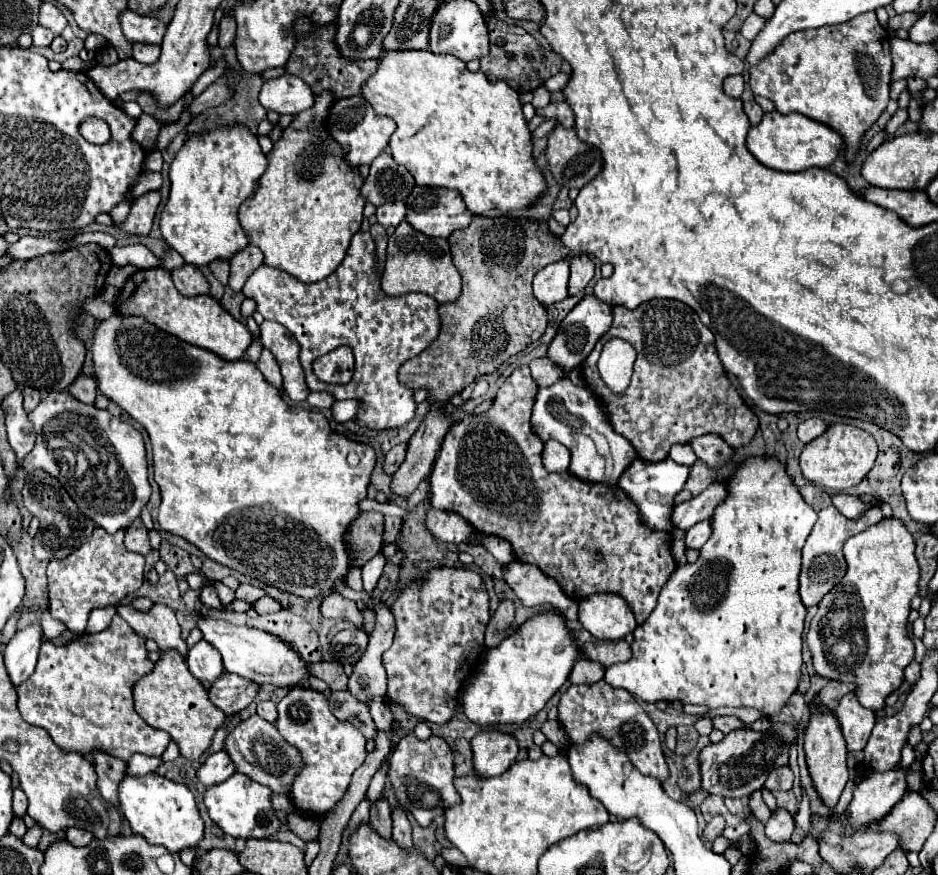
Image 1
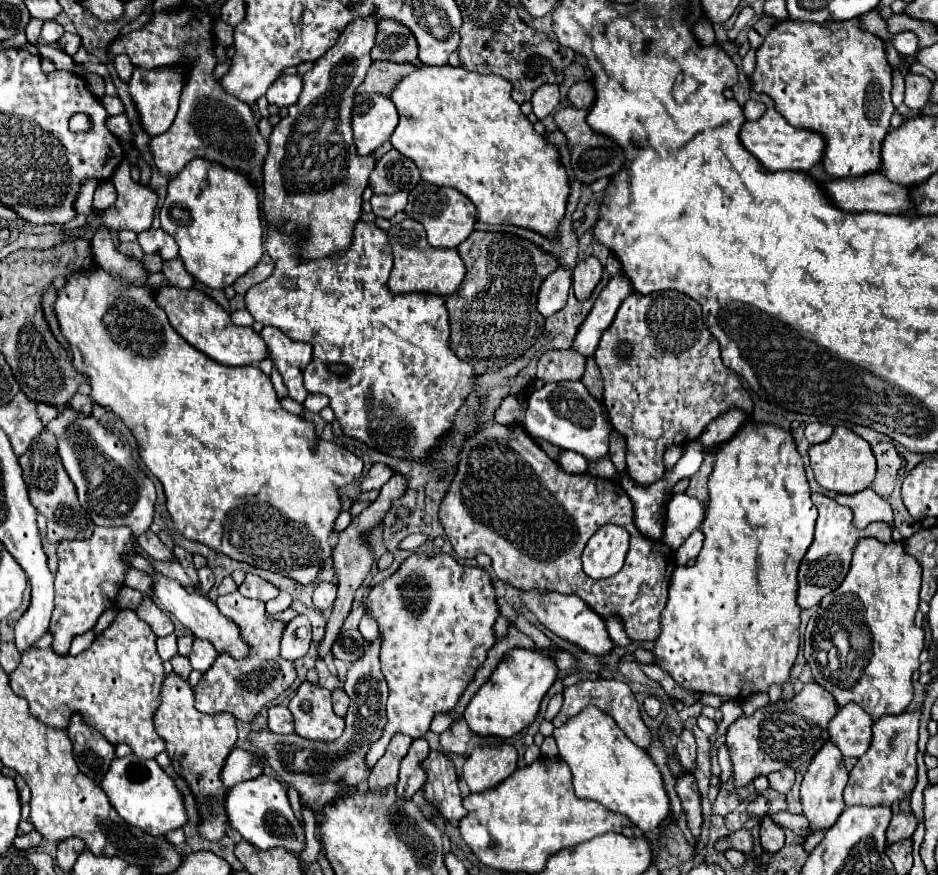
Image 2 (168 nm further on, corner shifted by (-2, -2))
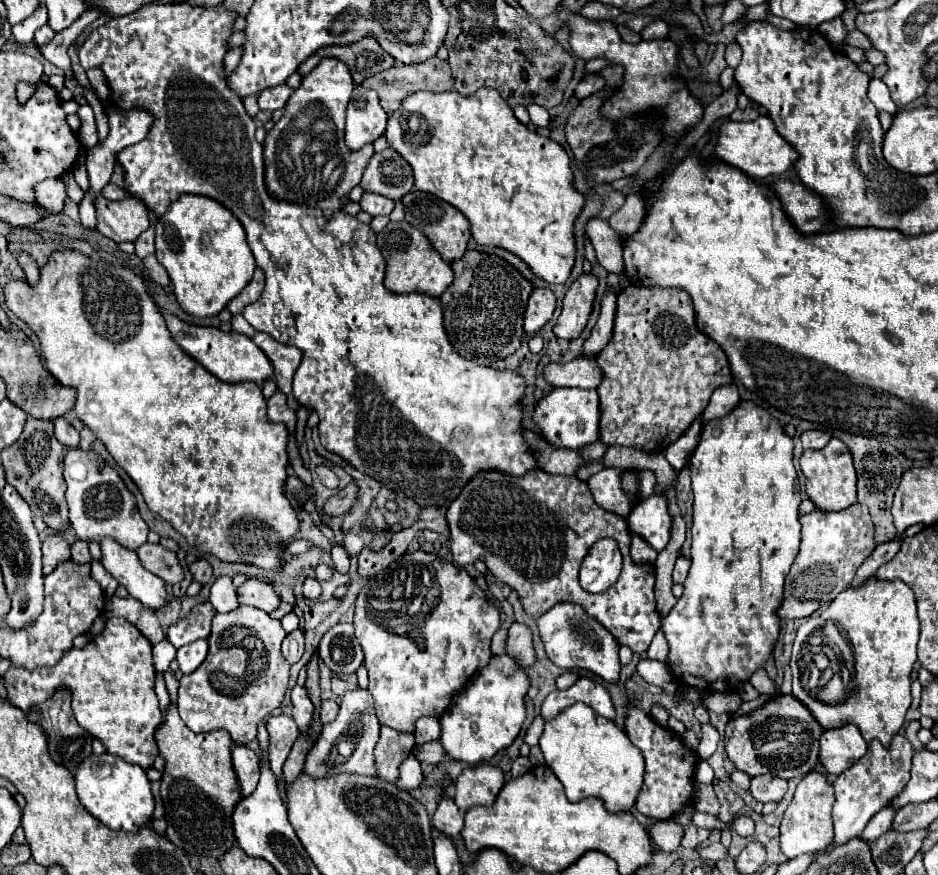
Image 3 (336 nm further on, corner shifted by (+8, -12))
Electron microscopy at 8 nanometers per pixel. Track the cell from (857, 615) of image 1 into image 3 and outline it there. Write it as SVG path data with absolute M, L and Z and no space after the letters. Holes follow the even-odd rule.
M868 577L862 585L842 591L830 603L830 607L820 613L820 617L808 617L800 625L794 637L794 649L792 649L792 659L790 659L792 695L800 699L812 711L812 715L824 729L854 723L858 725L866 741L878 739L884 747L888 747L892 735L898 733L900 727L904 725L906 711L912 703L910 673L912 673L912 665L916 663L918 635L920 635L920 629L918 629L918 617L916 617L914 591L906 587L906 583L900 579L882 581L876 577ZM822 645L828 645L834 651L834 657L838 661L834 663L834 677L830 685L826 687L818 687L818 677L822 675L822 671L814 663L814 655L822 653L820 651Z

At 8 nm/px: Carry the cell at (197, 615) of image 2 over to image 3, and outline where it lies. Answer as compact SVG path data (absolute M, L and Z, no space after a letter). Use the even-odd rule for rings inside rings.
M102 539L102 565L106 571L128 589L128 593L156 611L168 605L166 583L142 567L134 551L124 549L114 539Z

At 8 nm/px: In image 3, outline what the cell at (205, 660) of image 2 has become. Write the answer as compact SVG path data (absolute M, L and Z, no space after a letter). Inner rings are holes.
M200 639L200 641L194 641L190 645L180 647L178 655L176 655L180 671L182 673L196 671L202 665L202 661L206 659L206 653L208 653L208 641L206 639Z

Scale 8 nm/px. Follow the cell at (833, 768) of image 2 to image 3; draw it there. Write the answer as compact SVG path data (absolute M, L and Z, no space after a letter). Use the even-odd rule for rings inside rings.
M810 773L798 783L794 799L790 801L782 825L780 825L780 849L788 859L794 859L804 853L814 853L830 845L834 839L832 829L832 803L834 803L834 787L826 779L824 773Z

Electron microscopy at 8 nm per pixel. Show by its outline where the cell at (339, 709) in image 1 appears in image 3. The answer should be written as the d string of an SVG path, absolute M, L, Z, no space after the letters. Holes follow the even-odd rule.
M328 699L328 701L322 701L322 709L320 709L320 721L322 723L330 723L334 721L334 717L338 715L338 703Z

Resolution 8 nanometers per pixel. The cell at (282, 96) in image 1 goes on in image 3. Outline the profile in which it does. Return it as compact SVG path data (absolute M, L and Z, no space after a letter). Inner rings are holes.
M278 85L272 89L266 89L258 95L258 107L262 111L276 111L282 109L286 105L286 101L290 99L292 89L288 85Z

